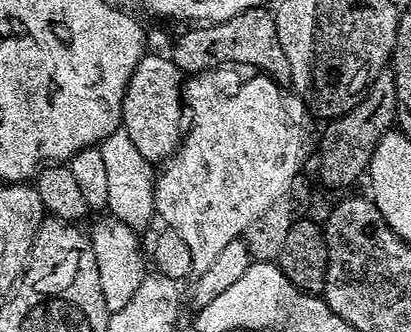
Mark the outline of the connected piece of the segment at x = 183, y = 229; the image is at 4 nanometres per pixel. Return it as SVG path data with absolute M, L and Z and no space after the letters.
M192 75L183 82L182 100L190 120L176 152L163 162L164 170L154 177L155 216L159 220L161 217L167 228L178 231L186 247L190 247L192 273L196 275L206 271L222 255L226 243L241 240L251 223L288 193L290 185L301 176L300 168L307 163L308 152L314 149L313 118L295 92L266 76L252 75L233 93L220 97L215 83L208 77L211 76Z

